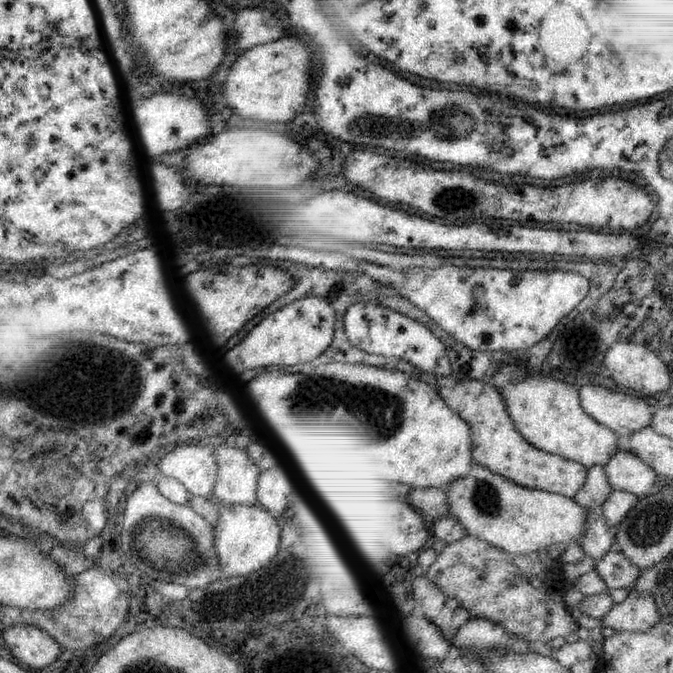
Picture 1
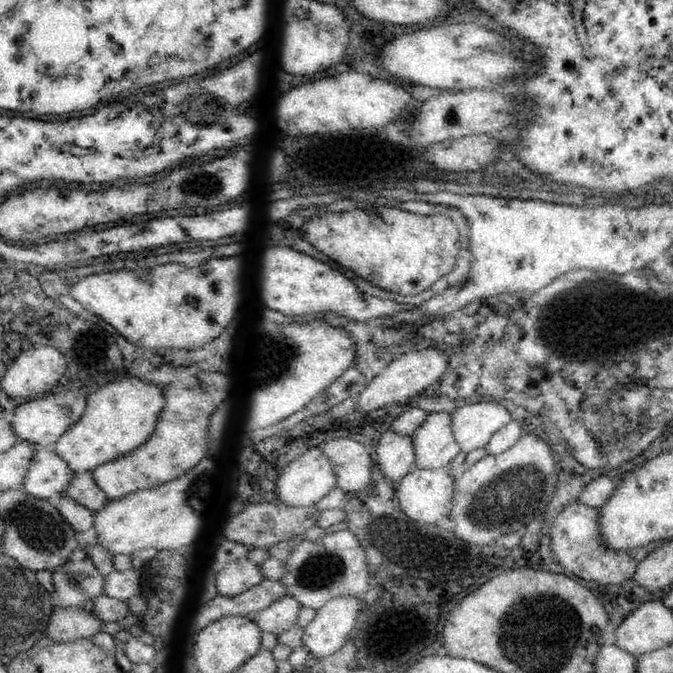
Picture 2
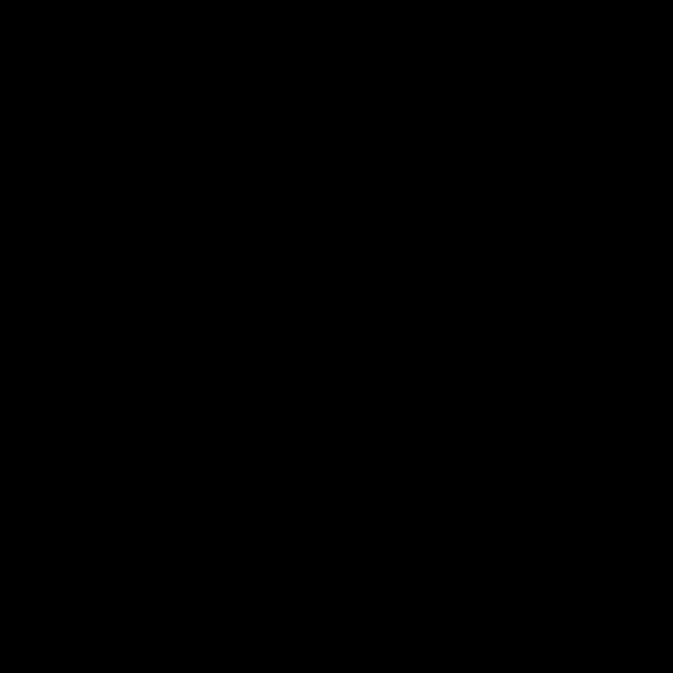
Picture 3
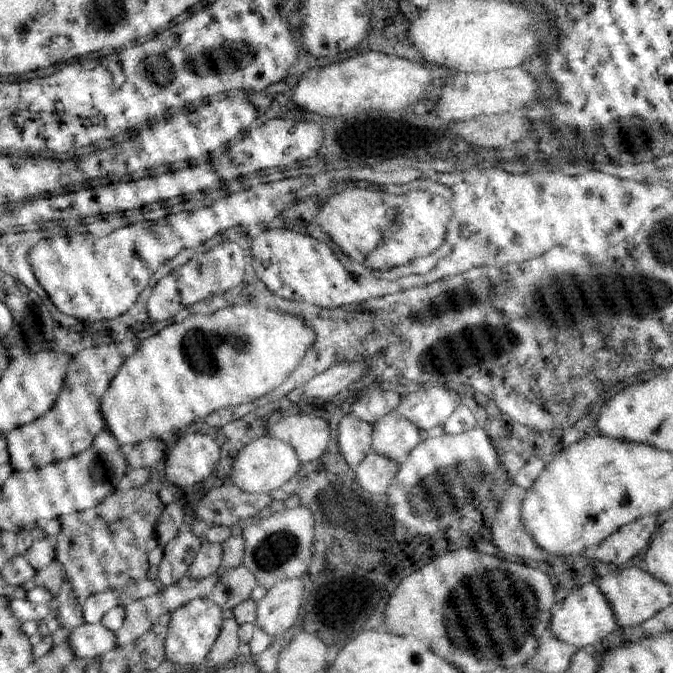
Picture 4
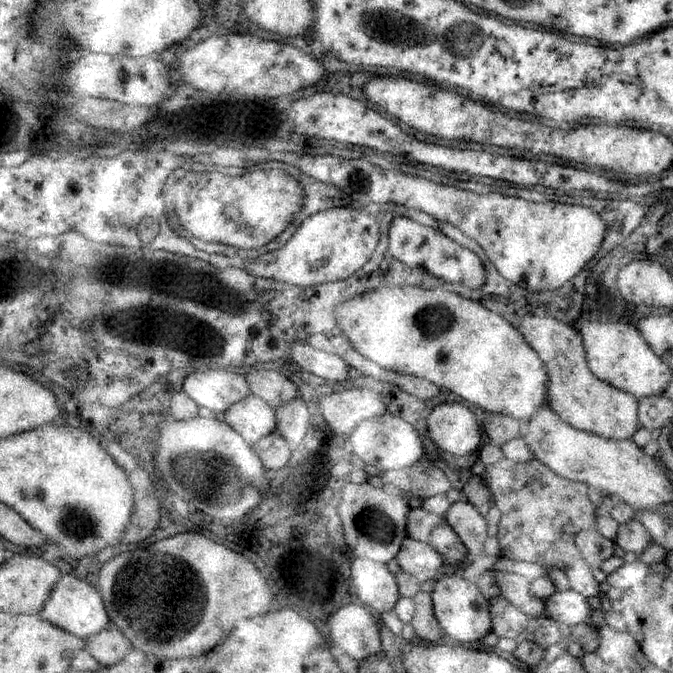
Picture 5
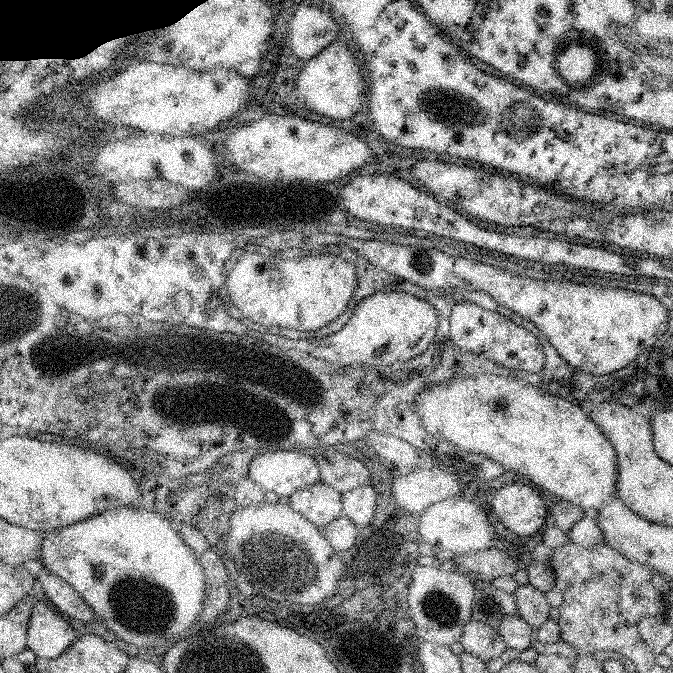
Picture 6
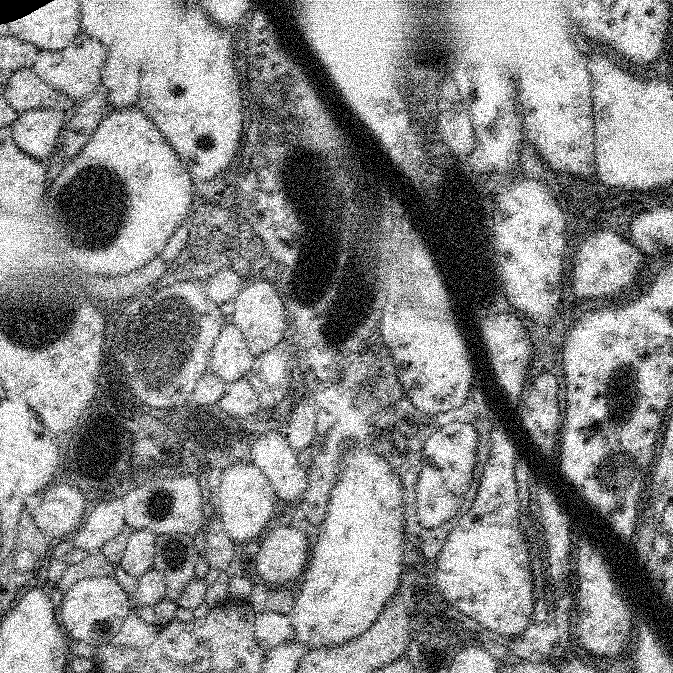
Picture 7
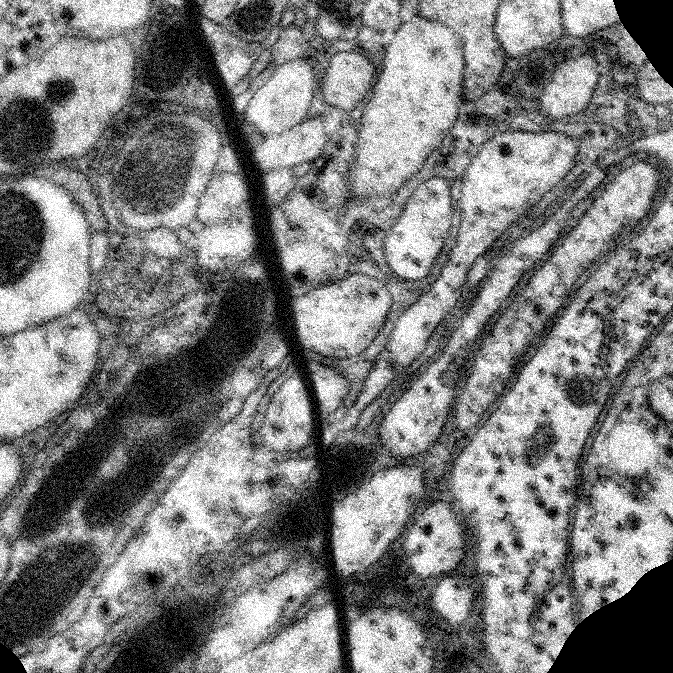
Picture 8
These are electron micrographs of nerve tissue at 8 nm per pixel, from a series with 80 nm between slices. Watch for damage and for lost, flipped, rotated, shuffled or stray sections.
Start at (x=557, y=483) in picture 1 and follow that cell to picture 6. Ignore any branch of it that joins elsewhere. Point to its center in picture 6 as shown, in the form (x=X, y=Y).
(x=659, y=492)

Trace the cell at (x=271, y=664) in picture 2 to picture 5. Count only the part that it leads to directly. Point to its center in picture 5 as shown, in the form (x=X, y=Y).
(x=423, y=623)

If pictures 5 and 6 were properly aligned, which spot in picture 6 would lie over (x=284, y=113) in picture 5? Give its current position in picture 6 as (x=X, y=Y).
(x=346, y=195)

